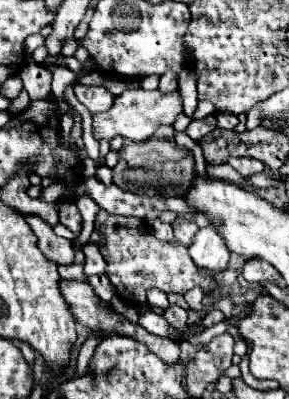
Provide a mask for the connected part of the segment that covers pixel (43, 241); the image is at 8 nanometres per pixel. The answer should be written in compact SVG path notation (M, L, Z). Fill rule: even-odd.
M26 216L26 222L38 238L38 248L48 260L56 262L58 266L70 266L74 262L74 248L70 240L56 236L52 228L38 216Z

